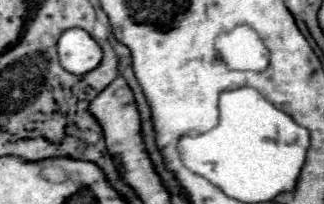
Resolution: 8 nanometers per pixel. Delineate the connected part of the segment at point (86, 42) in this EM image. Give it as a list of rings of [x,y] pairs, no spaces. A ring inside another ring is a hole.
[[[80,27],[68,29],[58,41],[58,57],[66,71],[74,75],[84,75],[96,69],[102,61],[100,45]]]

